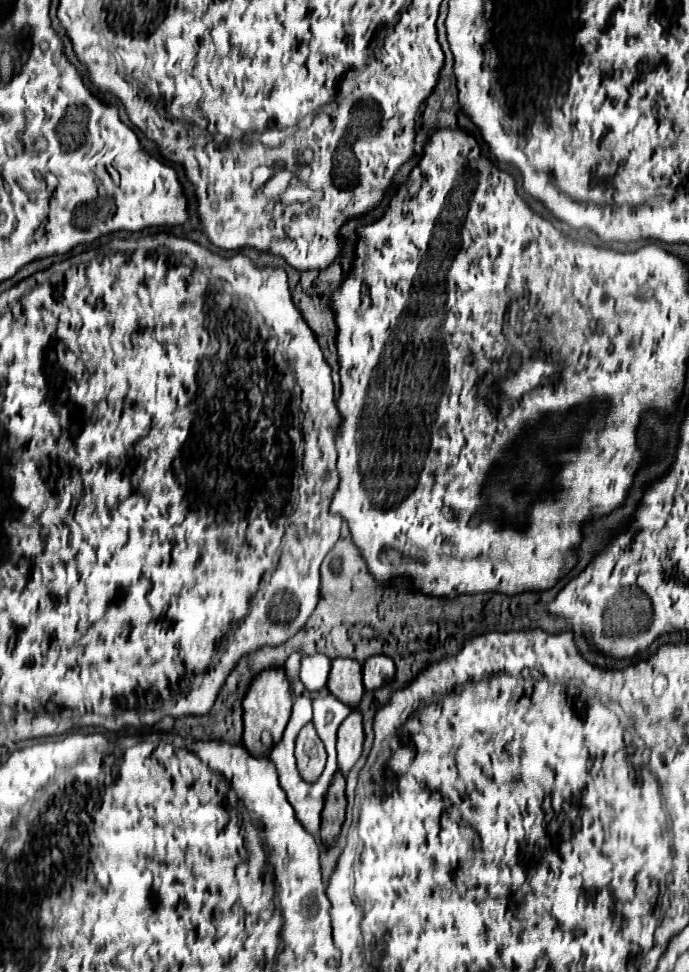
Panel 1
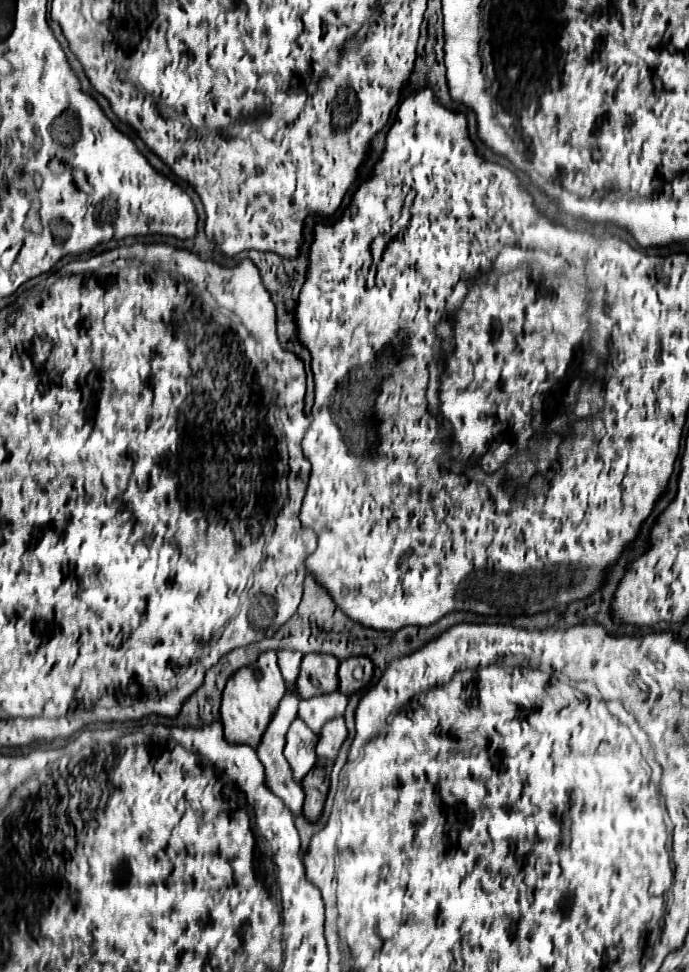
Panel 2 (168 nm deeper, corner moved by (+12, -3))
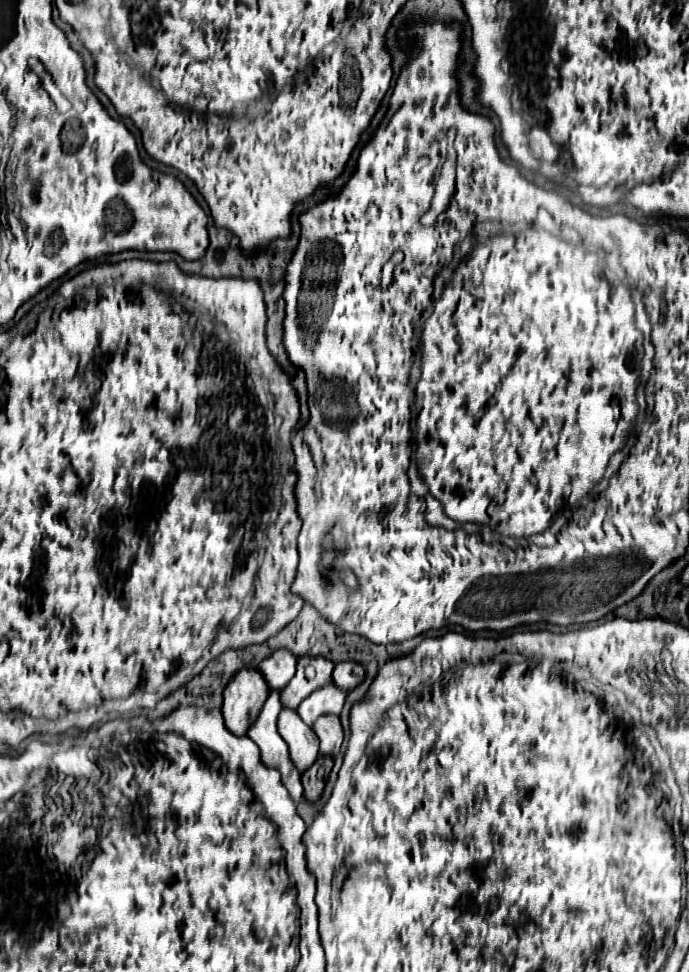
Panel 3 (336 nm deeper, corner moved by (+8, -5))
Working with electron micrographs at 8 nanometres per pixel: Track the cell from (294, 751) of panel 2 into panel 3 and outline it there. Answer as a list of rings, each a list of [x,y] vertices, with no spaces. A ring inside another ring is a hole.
[[[284,709],[278,719],[278,731],[288,743],[290,759],[296,765],[296,769],[300,773],[310,769],[310,765],[314,765],[318,757],[318,737],[312,731],[312,727],[308,727],[296,711]]]

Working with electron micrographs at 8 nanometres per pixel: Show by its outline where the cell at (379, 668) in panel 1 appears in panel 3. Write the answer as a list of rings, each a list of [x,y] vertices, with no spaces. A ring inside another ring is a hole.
[[[342,661],[336,665],[334,673],[332,673],[332,681],[336,687],[344,689],[346,693],[356,689],[366,677],[366,669],[362,665],[358,665],[356,661]]]

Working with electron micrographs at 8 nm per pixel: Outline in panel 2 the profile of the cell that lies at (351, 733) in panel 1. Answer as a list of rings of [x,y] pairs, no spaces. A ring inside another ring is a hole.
[[[338,717],[338,719],[332,719],[330,723],[326,723],[318,737],[320,739],[318,739],[318,745],[316,745],[316,755],[324,757],[324,759],[336,759],[340,745],[348,737],[344,717]]]

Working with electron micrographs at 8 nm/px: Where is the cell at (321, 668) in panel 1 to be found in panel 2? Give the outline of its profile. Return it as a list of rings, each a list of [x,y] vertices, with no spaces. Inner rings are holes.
[[[278,651],[278,667],[286,679],[286,685],[294,685],[294,679],[300,673],[300,661],[302,655],[298,655],[298,651]]]

